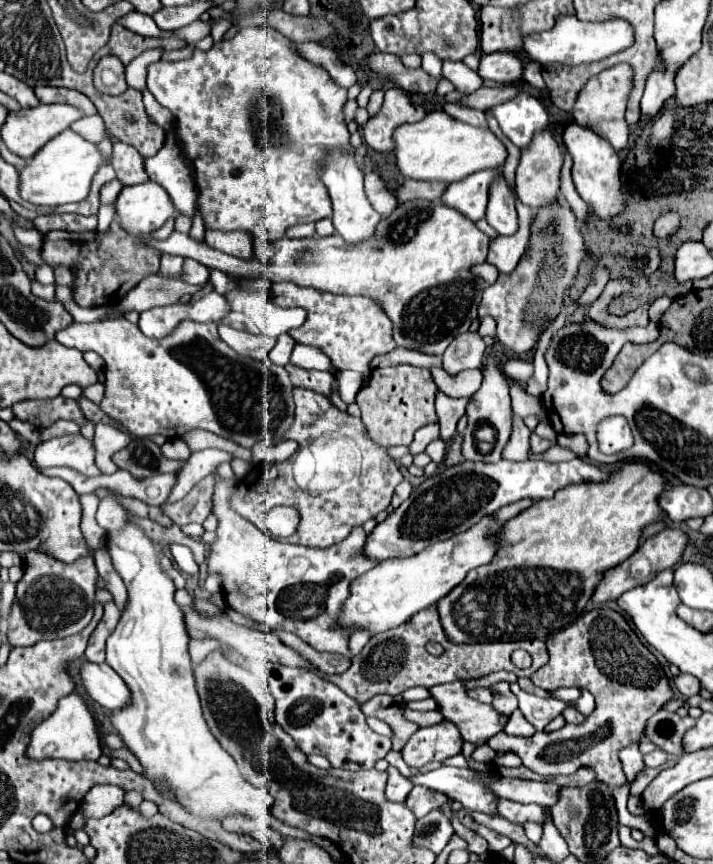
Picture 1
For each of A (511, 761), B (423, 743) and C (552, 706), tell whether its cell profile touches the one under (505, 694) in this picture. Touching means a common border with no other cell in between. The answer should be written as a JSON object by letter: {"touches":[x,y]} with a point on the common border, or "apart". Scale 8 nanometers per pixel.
{"A":"apart","B":"apart","C":{"touches":[515,695]}}

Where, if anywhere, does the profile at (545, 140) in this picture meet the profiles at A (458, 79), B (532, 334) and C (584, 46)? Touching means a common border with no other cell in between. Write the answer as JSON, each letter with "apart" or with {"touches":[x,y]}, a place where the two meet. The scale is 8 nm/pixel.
{"A":"apart","B":{"touches":[549,205]},"C":"apart"}

